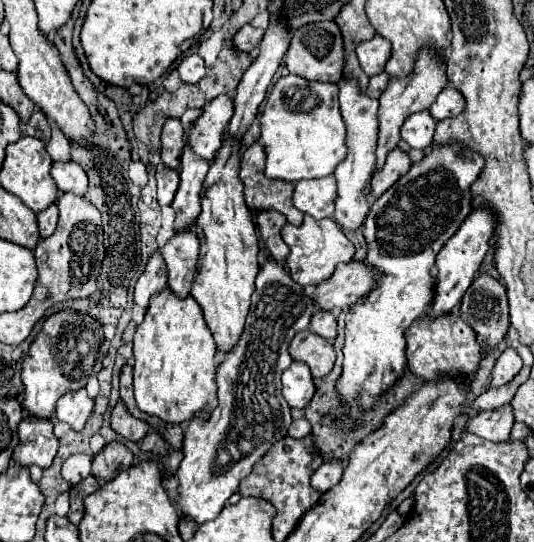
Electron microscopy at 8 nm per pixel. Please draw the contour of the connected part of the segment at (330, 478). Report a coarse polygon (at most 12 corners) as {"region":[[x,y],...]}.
{"region":[[325,462],[311,476],[317,492],[331,490],[341,480],[343,464]]}

